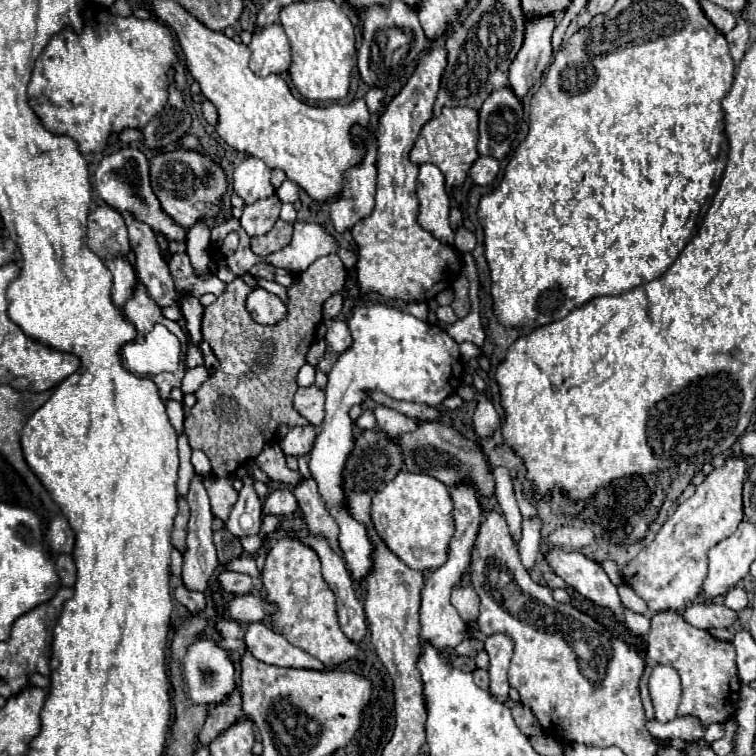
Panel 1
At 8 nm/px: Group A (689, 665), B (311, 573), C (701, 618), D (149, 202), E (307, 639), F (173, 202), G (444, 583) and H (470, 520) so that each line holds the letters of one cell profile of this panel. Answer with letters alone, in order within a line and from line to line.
A
B E
C
D
F
G H

